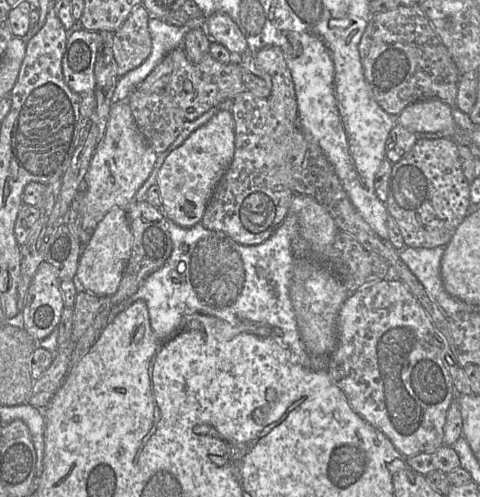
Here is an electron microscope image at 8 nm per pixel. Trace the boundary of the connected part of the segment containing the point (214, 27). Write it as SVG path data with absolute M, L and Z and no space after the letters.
M225 13L206 16L204 28L207 35L226 47L232 54L243 54L248 50L247 41L235 22Z

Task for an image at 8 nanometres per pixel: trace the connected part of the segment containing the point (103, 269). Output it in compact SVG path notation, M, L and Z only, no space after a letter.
M114 206L94 229L89 242L83 246L75 276L78 286L98 296L113 296L131 255L133 235L127 210Z

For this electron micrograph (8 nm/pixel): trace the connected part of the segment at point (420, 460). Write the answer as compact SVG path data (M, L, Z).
M443 445L433 452L422 452L407 457L408 464L416 472L427 475L433 471L450 471L461 467L460 459L452 446Z

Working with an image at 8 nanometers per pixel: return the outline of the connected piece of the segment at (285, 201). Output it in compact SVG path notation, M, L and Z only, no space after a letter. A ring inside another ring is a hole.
M264 47L255 54L255 60L258 68L271 78L271 94L267 98L259 98L247 90L235 97L232 104L235 124L234 157L217 184L201 221L207 229L224 233L245 246L262 244L268 240L290 213L295 195L299 195L290 188L291 133L300 130L292 74L279 47Z

